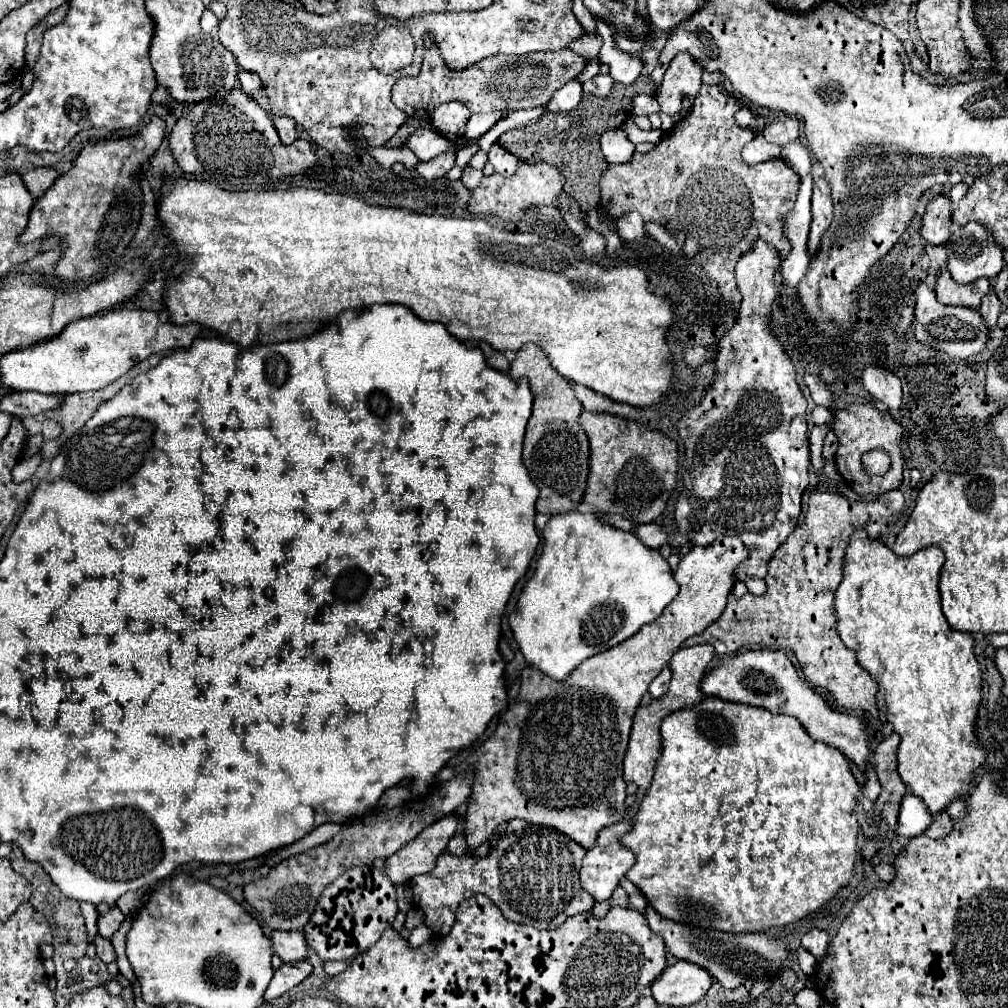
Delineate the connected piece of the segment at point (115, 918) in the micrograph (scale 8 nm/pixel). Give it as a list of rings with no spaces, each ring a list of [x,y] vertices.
[[[113,905],[113,907],[111,907],[105,915],[101,915],[101,917],[99,917],[99,921],[97,921],[99,935],[101,935],[101,937],[111,939],[111,937],[117,933],[117,929],[121,927],[123,919],[125,919],[125,915],[121,913],[121,909],[119,909],[117,905]]]

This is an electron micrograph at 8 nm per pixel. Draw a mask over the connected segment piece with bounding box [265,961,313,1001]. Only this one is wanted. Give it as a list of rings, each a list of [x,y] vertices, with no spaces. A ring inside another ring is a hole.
[[[309,961],[283,963],[283,965],[275,971],[275,975],[273,975],[273,979],[271,979],[271,983],[269,983],[267,991],[265,991],[265,999],[271,1001],[271,999],[281,997],[283,993],[287,993],[287,991],[293,989],[295,985],[299,985],[305,977],[309,977],[311,971],[313,971],[313,967],[311,967]]]

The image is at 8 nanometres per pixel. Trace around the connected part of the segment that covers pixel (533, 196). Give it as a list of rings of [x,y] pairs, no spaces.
[[[519,161],[515,173],[517,175],[513,175],[509,179],[499,173],[491,173],[489,177],[483,177],[473,193],[471,203],[469,203],[471,213],[473,215],[491,213],[491,215],[497,215],[505,221],[513,221],[513,219],[521,217],[523,209],[527,209],[529,205],[557,205],[557,197],[563,191],[565,177],[555,167],[551,167],[547,163]]]

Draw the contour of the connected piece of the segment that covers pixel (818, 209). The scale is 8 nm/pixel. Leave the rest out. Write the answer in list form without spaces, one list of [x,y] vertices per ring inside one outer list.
[[[823,177],[815,179],[811,205],[813,205],[813,223],[811,223],[811,233],[809,233],[809,255],[815,255],[815,251],[819,249],[821,235],[831,225],[831,219],[833,219],[831,189]]]

